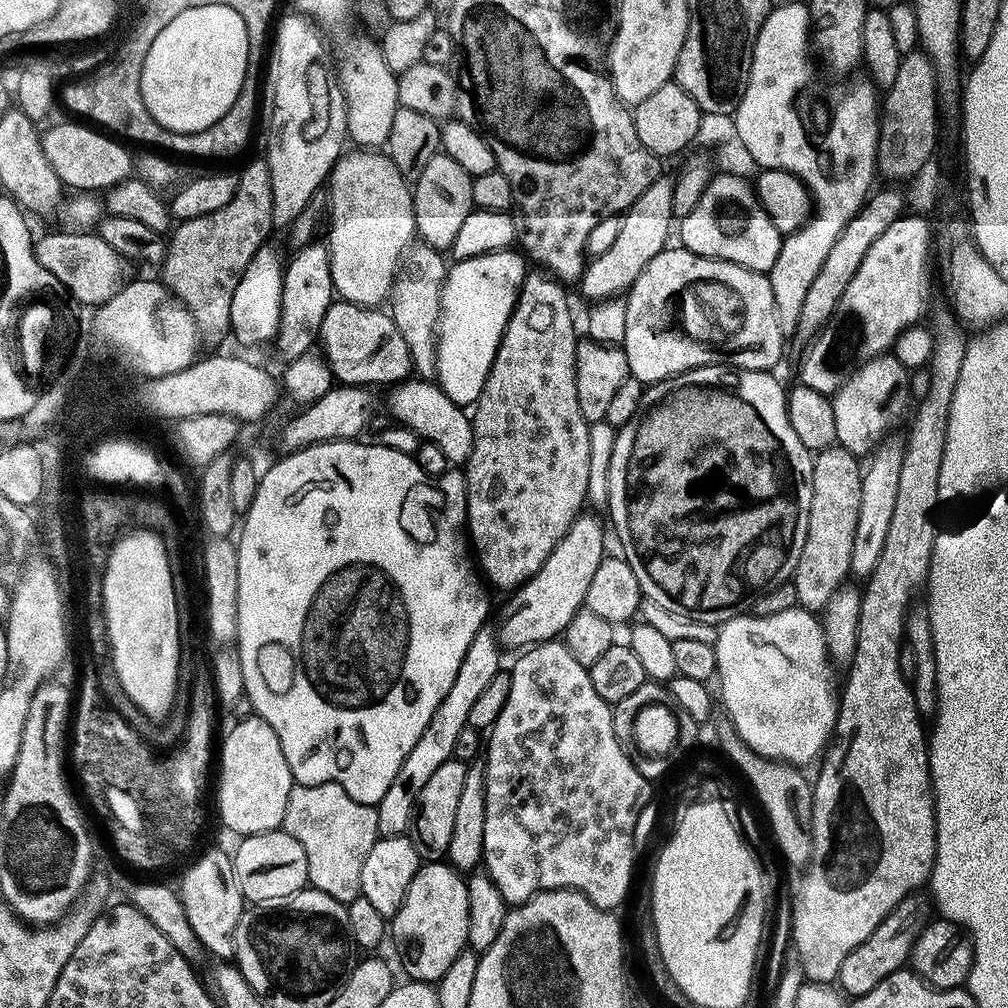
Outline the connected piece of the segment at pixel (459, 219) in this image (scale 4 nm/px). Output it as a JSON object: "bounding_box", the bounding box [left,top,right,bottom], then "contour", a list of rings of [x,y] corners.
{"bounding_box":[412,154,474,250],"contour":[[[438,154],[426,162],[426,170],[412,188],[412,205],[416,215],[416,230],[419,239],[432,248],[441,250],[451,249],[455,235],[462,227],[462,222],[474,211],[472,203],[472,177],[454,158]]]}

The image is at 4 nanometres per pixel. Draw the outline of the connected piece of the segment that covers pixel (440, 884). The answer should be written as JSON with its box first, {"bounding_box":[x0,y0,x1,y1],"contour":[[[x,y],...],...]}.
{"bounding_box":[390,862,468,981],"contour":[[[447,862],[421,863],[400,903],[400,909],[391,917],[390,944],[391,940],[409,981],[440,981],[468,943],[468,886],[465,877]]]}

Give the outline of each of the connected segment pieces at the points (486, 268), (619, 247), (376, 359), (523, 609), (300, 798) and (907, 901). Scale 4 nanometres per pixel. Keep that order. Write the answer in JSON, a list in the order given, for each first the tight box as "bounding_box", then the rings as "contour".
[{"bounding_box":[435,250,526,405],"contour":[[[505,250],[458,260],[448,269],[440,303],[435,379],[456,404],[475,405],[482,394],[482,386],[486,386],[490,366],[526,275],[524,262],[525,257],[519,251]]]},{"bounding_box":[578,178,674,301],"contour":[[[661,178],[655,180],[650,186],[646,186],[644,193],[628,207],[627,212],[623,213],[620,221],[620,229],[618,230],[618,238],[615,239],[610,250],[606,250],[601,256],[595,257],[595,259],[585,267],[583,276],[580,277],[578,281],[578,288],[580,288],[581,294],[589,296],[589,301],[602,301],[608,297],[619,297],[621,294],[627,293],[628,289],[632,287],[632,283],[638,278],[638,274],[642,274],[642,270],[646,270],[650,258],[654,258],[658,253],[664,251],[666,245],[669,243],[668,235],[670,235],[671,232],[673,235],[674,232],[672,185],[673,181],[671,179],[667,180],[667,178]]]},{"bounding_box":[319,299,413,386],"contour":[[[337,299],[322,318],[319,347],[328,361],[333,377],[344,386],[393,386],[413,375],[410,346],[402,338],[402,330],[387,311],[376,306],[351,304]]]},{"bounding_box":[498,514,604,650],"contour":[[[581,514],[570,530],[554,546],[550,558],[537,572],[511,593],[508,609],[500,620],[498,639],[505,649],[527,650],[534,644],[555,640],[565,631],[577,612],[585,607],[584,599],[590,590],[590,581],[604,561],[604,528],[596,516]]]},{"bounding_box":[282,784,380,905],"contour":[[[296,784],[286,802],[282,828],[296,839],[302,850],[306,850],[311,887],[322,890],[322,894],[330,894],[330,898],[341,900],[345,905],[360,895],[362,862],[366,862],[366,854],[370,854],[380,836],[378,814],[373,805],[350,798],[350,794],[337,784]]]},{"bounding_box":[838,894,930,998],"contour":[[[920,894],[902,898],[902,902],[898,902],[898,906],[890,910],[890,914],[886,914],[886,918],[874,930],[874,934],[870,934],[866,942],[854,946],[854,950],[846,954],[840,967],[838,984],[849,997],[855,998],[874,990],[878,982],[882,982],[890,974],[901,971],[909,963],[912,947],[916,945],[916,940],[929,919],[930,904],[927,899],[925,900],[920,897]]]}]

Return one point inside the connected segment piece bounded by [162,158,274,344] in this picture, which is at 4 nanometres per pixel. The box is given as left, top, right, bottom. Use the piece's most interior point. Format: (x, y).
(205, 258)

